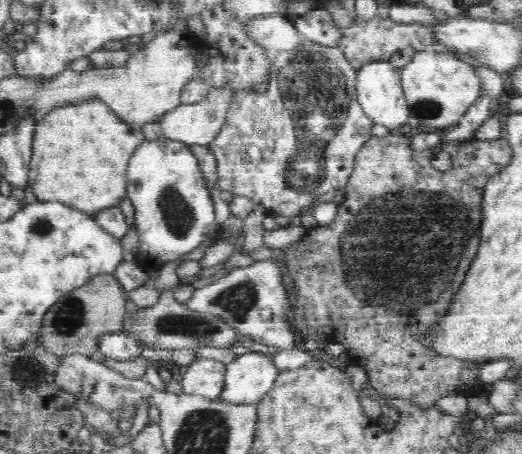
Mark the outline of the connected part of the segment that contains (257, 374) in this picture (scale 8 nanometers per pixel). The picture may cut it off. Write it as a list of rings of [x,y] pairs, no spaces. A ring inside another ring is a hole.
[[[254,347],[251,352],[238,355],[225,368],[225,381],[219,398],[230,404],[256,404],[274,386],[280,370],[272,362],[268,350]]]

